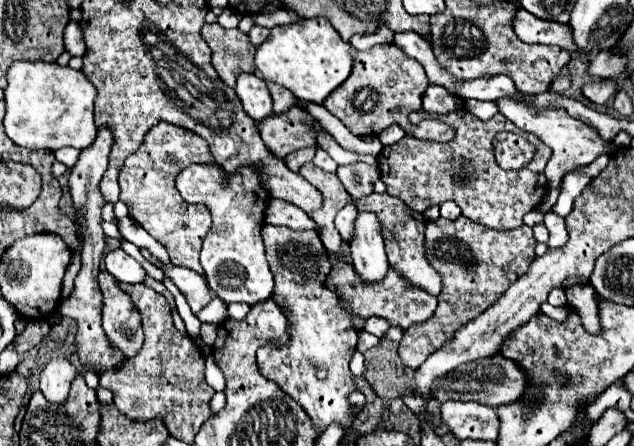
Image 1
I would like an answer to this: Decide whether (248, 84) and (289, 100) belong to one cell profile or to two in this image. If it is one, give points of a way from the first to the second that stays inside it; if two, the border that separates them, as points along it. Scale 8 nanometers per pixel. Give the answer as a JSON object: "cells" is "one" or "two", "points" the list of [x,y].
{"cells":"two","points":[[266,82],[267,89],[269,90],[273,102],[274,114]]}

